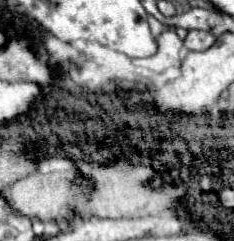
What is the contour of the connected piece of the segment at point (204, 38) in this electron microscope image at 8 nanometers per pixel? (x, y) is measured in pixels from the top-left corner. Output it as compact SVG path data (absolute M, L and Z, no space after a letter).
M191 29L183 41L183 45L191 51L205 51L215 43L215 37L209 31L195 31Z

